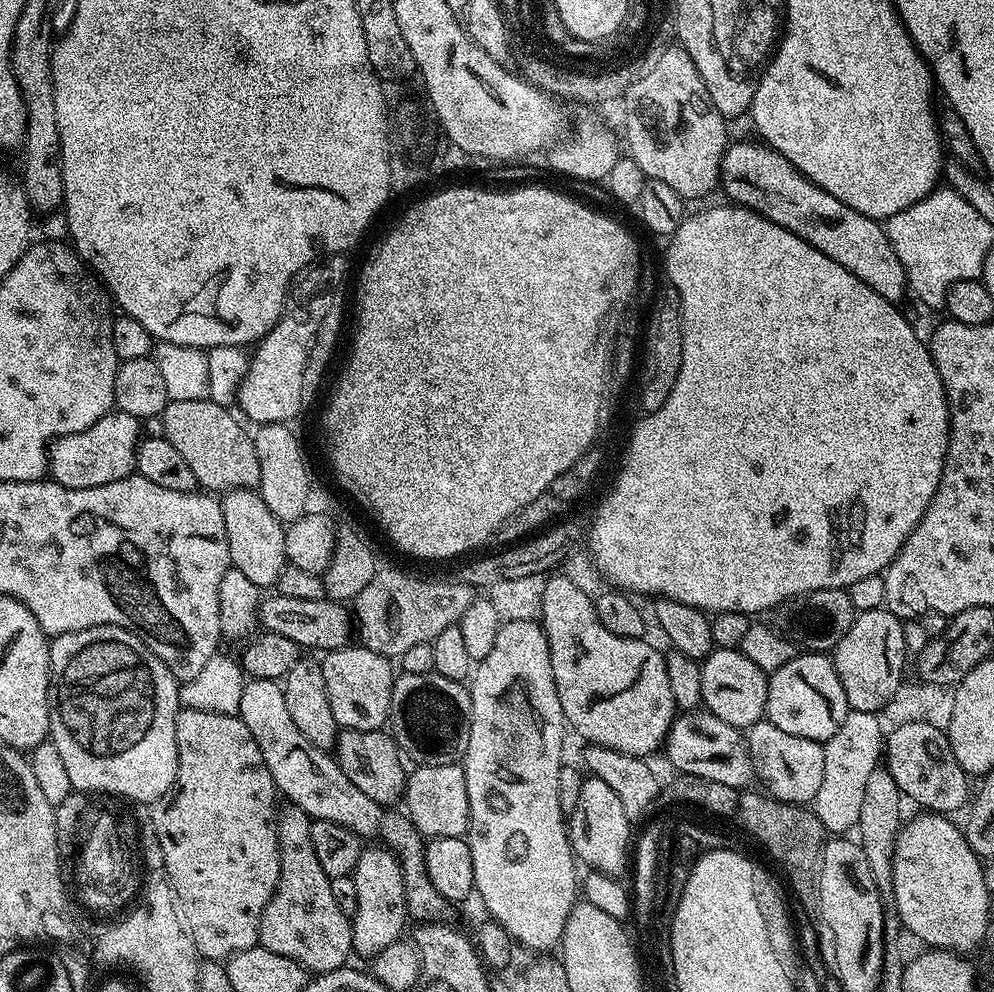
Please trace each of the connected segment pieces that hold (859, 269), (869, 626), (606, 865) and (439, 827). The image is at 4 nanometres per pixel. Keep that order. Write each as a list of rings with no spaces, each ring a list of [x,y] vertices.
[[[748,140],[741,144],[732,142],[724,149],[719,183],[722,188],[724,184],[724,192],[728,195],[725,197],[790,230],[790,234],[798,234],[798,238],[814,246],[814,250],[834,258],[838,266],[850,270],[854,278],[882,294],[882,298],[900,302],[906,296],[908,279],[881,221],[866,218],[866,214],[858,214],[858,210],[850,210],[850,206],[838,202],[834,194],[826,194],[826,190],[806,179],[782,154],[763,142],[755,143]]]
[[[887,607],[859,613],[856,621],[850,626],[850,630],[846,630],[846,638],[842,638],[842,642],[838,642],[838,646],[834,650],[836,673],[842,682],[842,690],[846,690],[846,702],[849,709],[878,713],[881,708],[886,706],[905,679],[904,656],[906,657],[906,649],[902,621],[899,616],[889,612]]]
[[[589,775],[582,782],[578,806],[574,806],[567,826],[568,836],[572,840],[572,851],[577,861],[584,863],[585,860],[589,869],[620,874],[624,863],[629,863],[630,841],[634,836],[633,825],[628,823],[626,810],[622,810],[618,794],[614,794],[614,790],[610,790],[610,786],[606,786],[606,782],[602,782],[598,777]]]
[[[459,763],[422,764],[413,767],[406,780],[407,800],[406,815],[421,836],[454,838],[463,837],[467,833],[470,802],[466,794],[466,774]]]

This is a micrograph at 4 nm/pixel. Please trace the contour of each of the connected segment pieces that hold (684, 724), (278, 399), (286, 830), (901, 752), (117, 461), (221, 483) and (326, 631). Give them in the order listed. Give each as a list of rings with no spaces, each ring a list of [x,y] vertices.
[[[684,710],[672,722],[672,729],[662,745],[663,755],[677,773],[698,775],[713,782],[722,782],[739,790],[753,783],[752,760],[748,756],[748,746],[741,729],[722,722],[707,710]]]
[[[277,324],[268,335],[255,345],[248,362],[248,373],[241,382],[238,407],[253,420],[256,426],[263,424],[283,424],[292,422],[301,415],[298,410],[300,400],[300,370],[302,370],[302,350],[292,344],[282,344],[282,328]]]
[[[288,802],[279,809],[276,818],[276,837],[280,869],[274,894],[262,910],[259,947],[282,954],[298,962],[309,973],[319,974],[338,970],[349,963],[352,950],[352,921],[334,902],[330,877],[314,854],[310,842],[312,820],[297,804]]]
[[[909,722],[886,736],[886,743],[883,745],[882,760],[887,767],[888,773],[890,773],[894,778],[894,782],[898,782],[898,790],[900,791],[901,797],[908,799],[909,796],[909,798],[912,799],[914,803],[921,804],[921,806],[924,807],[921,809],[927,810],[929,813],[953,814],[952,812],[958,811],[964,803],[964,807],[969,803],[970,792],[968,796],[968,783],[970,783],[970,777],[967,772],[962,770],[962,766],[958,766],[958,758],[954,758],[954,750],[950,746],[950,742],[948,741],[948,733],[945,730],[936,729],[927,722]]]
[[[113,410],[98,418],[94,426],[86,426],[86,430],[78,430],[78,434],[66,434],[53,440],[48,453],[51,479],[67,488],[86,490],[133,475],[136,472],[136,450],[142,439],[140,424],[137,417]]]
[[[212,399],[191,400],[182,402],[181,400],[169,400],[162,413],[164,429],[162,435],[165,440],[182,454],[182,459],[190,465],[190,470],[194,473],[197,485],[201,489],[212,494],[223,494],[230,488],[251,488],[255,489],[260,483],[258,454],[255,453],[255,442],[253,433],[244,429],[227,407],[216,405]]]
[[[273,594],[265,595],[260,602],[258,624],[263,631],[282,634],[282,638],[290,638],[290,642],[299,644],[301,649],[320,648],[331,650],[334,648],[349,647],[354,636],[354,620],[343,603],[330,600],[303,600]]]

